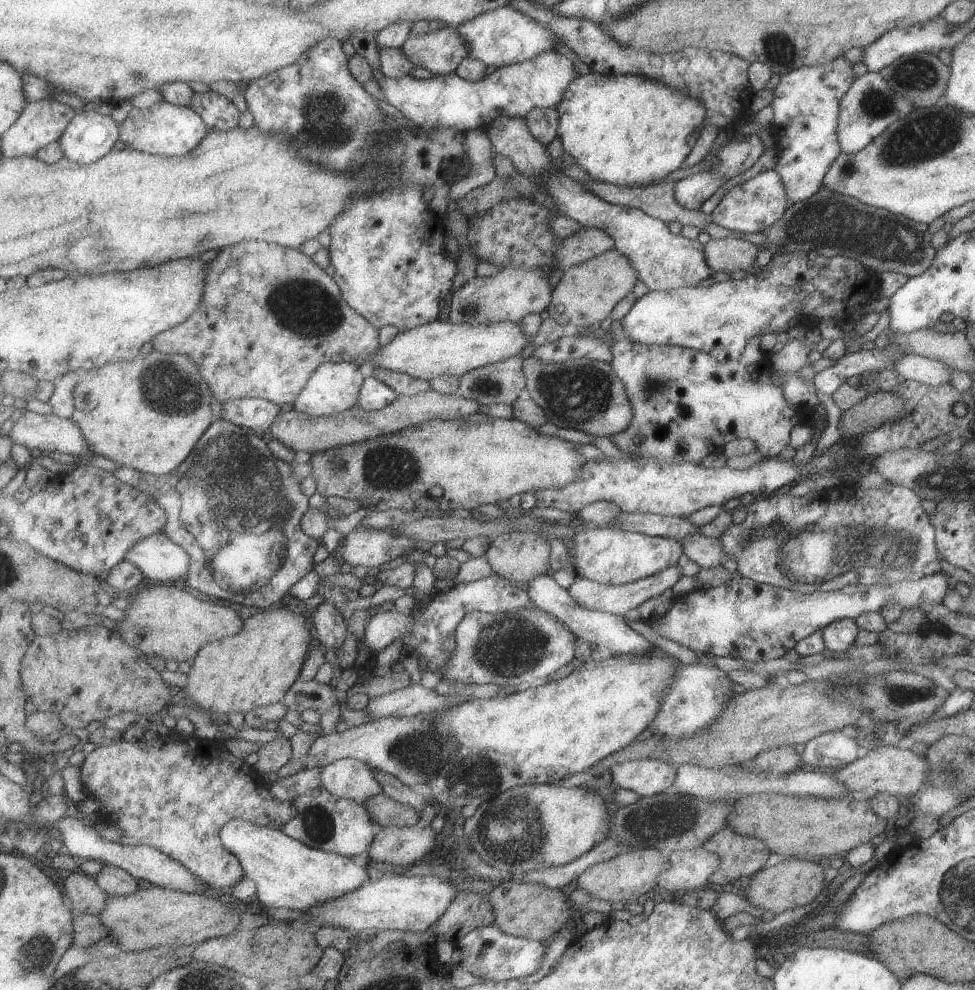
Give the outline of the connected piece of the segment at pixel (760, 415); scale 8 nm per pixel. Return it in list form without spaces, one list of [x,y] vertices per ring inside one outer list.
[[[611,321],[608,331],[611,333],[613,341],[610,343],[610,355],[611,359],[609,364],[613,369],[615,376],[619,377],[619,380],[623,381],[623,388],[626,388],[627,398],[629,398],[629,404],[631,404],[631,423],[627,424],[627,428],[623,428],[621,432],[611,436],[609,439],[611,443],[618,448],[621,452],[627,454],[633,454],[633,456],[642,456],[643,458],[657,458],[663,460],[663,462],[669,462],[669,464],[679,464],[679,462],[700,462],[703,460],[705,454],[721,453],[724,444],[735,439],[747,439],[751,440],[762,456],[775,457],[780,454],[780,450],[783,447],[788,446],[789,439],[792,435],[792,429],[797,424],[795,416],[795,408],[783,398],[781,394],[781,388],[773,386],[771,383],[771,361],[765,356],[765,352],[759,348],[759,337],[754,336],[747,340],[743,350],[741,350],[741,356],[739,360],[719,360],[711,358],[708,354],[701,351],[696,351],[690,348],[675,345],[659,345],[659,346],[645,346],[645,344],[637,344],[637,342],[631,342],[625,332],[623,332],[623,326],[620,321]]]

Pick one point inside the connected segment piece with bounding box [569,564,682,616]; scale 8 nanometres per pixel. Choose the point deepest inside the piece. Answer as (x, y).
(616, 600)

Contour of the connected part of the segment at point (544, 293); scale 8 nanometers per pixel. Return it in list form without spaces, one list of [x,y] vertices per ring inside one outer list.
[[[504,268],[490,277],[475,277],[451,293],[449,321],[455,324],[522,322],[527,314],[541,314],[553,300],[553,286],[543,268]]]

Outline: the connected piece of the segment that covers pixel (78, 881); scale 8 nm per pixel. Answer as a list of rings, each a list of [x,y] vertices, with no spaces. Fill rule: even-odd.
[[[70,873],[65,879],[63,900],[71,909],[80,910],[81,913],[103,914],[111,894],[99,886],[95,875],[83,873]]]

